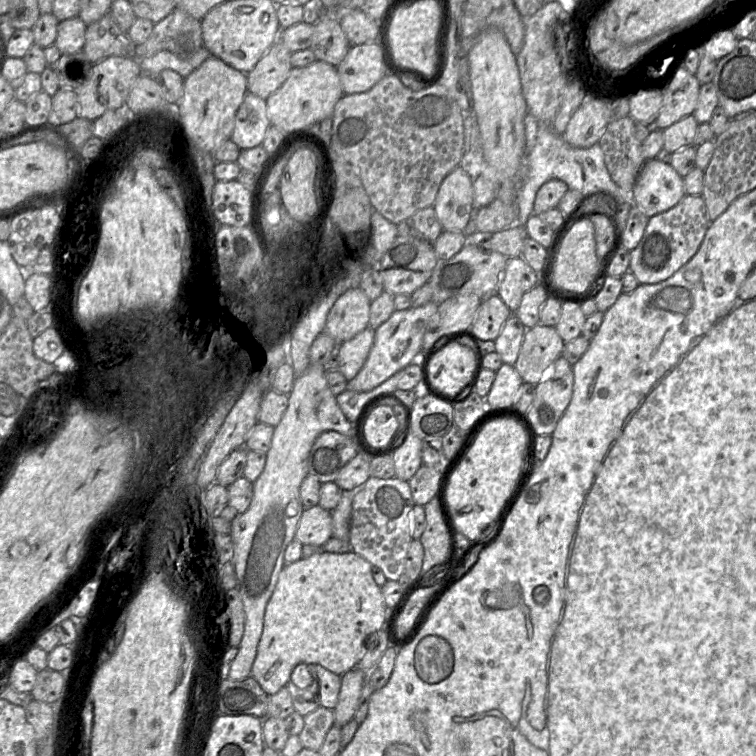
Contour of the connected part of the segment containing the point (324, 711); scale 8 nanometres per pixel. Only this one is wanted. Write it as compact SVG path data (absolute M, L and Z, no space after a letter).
M320 705L303 717L304 727L299 734L300 742L303 748L318 751L329 729L334 725L334 712Z

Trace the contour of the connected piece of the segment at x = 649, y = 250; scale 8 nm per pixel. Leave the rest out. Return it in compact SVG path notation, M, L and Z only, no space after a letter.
M685 195L671 209L649 218L641 240L630 251L629 271L639 284L653 284L668 279L696 254L710 222L702 196Z

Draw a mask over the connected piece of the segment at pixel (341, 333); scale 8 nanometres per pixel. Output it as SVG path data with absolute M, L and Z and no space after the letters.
M348 289L331 308L324 333L337 343L343 343L355 337L369 327L371 301L363 290Z

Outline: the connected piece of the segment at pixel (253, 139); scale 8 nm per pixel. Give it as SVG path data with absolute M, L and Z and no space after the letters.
M247 92L236 113L230 139L240 149L259 146L270 125L266 100Z

